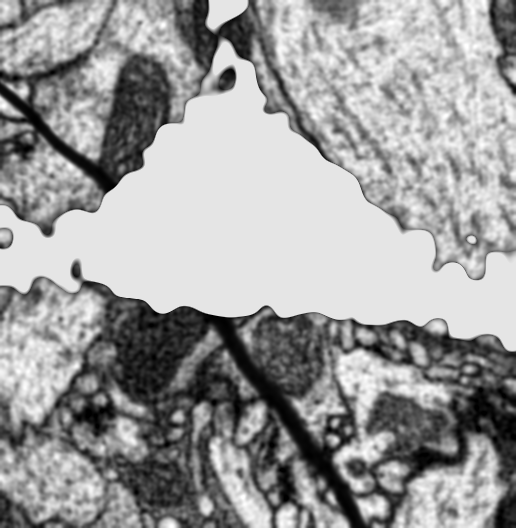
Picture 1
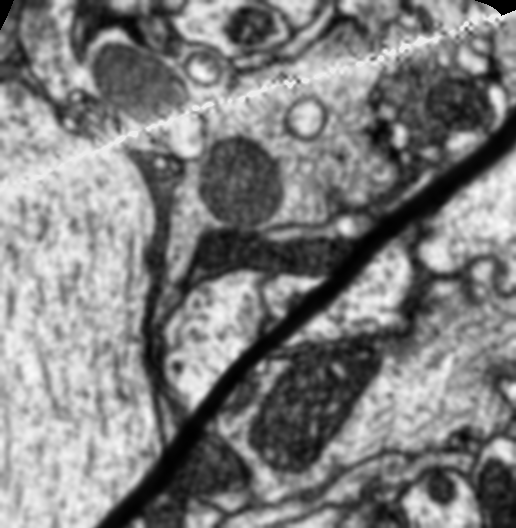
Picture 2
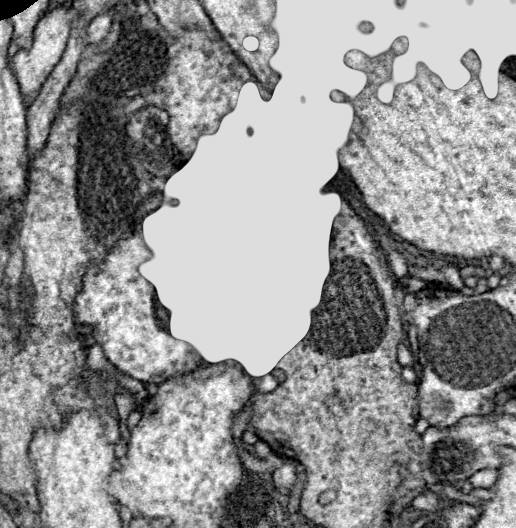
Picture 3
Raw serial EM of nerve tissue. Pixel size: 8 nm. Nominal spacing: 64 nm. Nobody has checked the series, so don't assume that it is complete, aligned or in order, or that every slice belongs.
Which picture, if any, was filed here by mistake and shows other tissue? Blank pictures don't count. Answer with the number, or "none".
none

